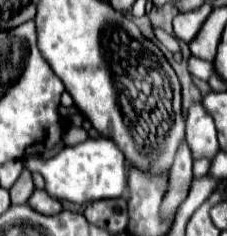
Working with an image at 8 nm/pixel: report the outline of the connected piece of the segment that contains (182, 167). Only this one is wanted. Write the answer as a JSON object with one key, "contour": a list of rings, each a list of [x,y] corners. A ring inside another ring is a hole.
{"contour":[[[183,139],[179,149],[177,149],[173,167],[171,167],[173,189],[169,189],[169,197],[165,197],[165,213],[173,213],[173,209],[177,209],[183,203],[183,199],[187,197],[189,185],[191,185],[191,179],[193,179],[191,165],[193,165],[191,149],[189,149],[187,141]]]}

